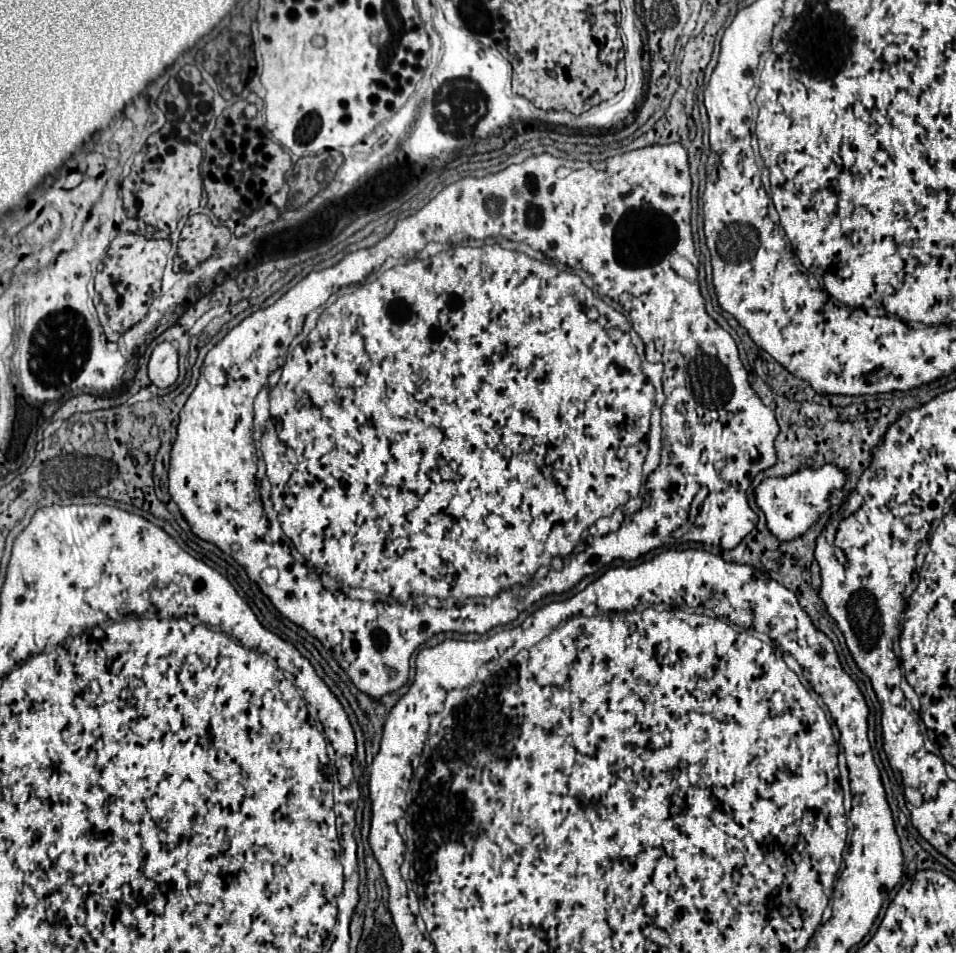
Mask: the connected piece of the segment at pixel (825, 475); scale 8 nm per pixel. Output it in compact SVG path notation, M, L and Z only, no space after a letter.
M824 464L820 468L800 468L790 476L774 476L762 480L754 488L756 504L766 516L768 530L778 540L794 540L800 538L810 526L818 522L818 518L830 508L830 496L834 490L844 488L846 472L834 464Z

